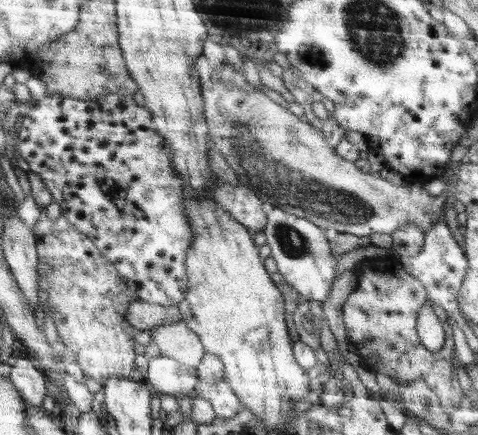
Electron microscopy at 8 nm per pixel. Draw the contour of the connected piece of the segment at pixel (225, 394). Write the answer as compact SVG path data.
M226 380L216 383L200 382L194 388L192 395L209 400L218 419L232 418L243 409L243 404Z

